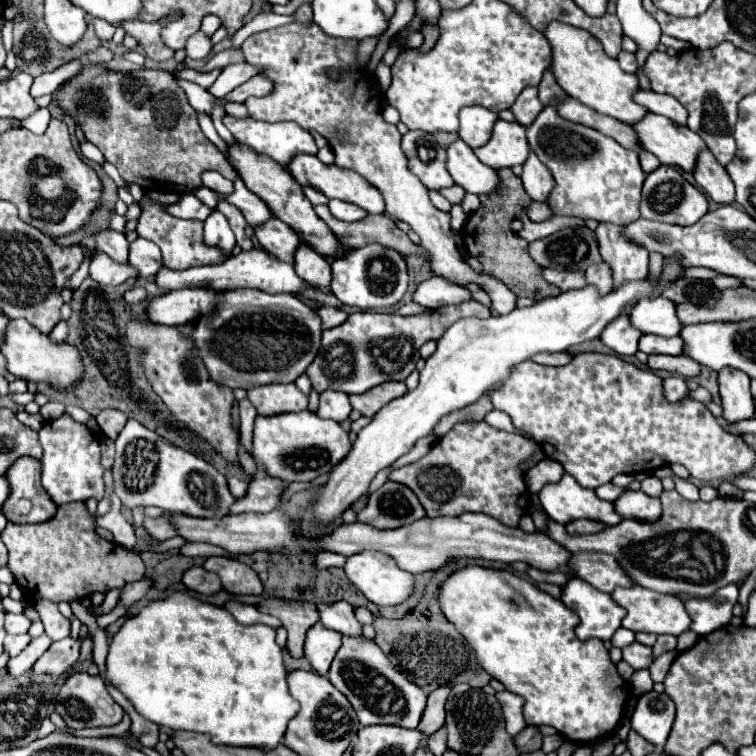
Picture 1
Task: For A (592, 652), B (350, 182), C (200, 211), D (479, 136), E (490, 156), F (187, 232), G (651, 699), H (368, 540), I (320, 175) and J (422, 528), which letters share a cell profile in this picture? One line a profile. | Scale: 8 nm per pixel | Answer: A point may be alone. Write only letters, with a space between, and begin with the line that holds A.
A
B I
C
D
E
F
G
H J

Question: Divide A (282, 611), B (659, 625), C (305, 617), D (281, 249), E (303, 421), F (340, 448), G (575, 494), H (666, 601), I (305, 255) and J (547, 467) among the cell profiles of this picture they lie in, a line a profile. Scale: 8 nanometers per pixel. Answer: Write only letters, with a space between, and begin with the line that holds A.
A C
B H
D
E F
G
I
J

